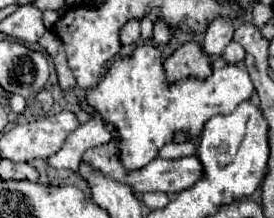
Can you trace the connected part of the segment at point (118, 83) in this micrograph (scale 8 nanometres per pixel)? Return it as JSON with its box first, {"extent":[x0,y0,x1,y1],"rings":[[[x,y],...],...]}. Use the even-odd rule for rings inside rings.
{"extent":[86,45,254,169],"rings":[[[140,45],[132,55],[120,57],[118,61],[114,61],[110,65],[110,69],[106,71],[106,77],[94,89],[90,89],[86,93],[86,99],[88,99],[88,105],[104,121],[112,121],[116,125],[116,133],[112,133],[112,137],[120,137],[120,153],[122,153],[124,167],[126,169],[140,169],[158,157],[160,147],[170,143],[174,139],[176,131],[182,129],[188,133],[188,137],[196,137],[210,117],[226,115],[226,113],[234,111],[238,107],[238,103],[248,101],[252,97],[252,91],[254,91],[254,85],[250,81],[248,71],[238,65],[226,65],[222,69],[216,69],[208,79],[202,79],[202,81],[184,79],[184,81],[170,85],[164,75],[160,51],[152,45]]]}

